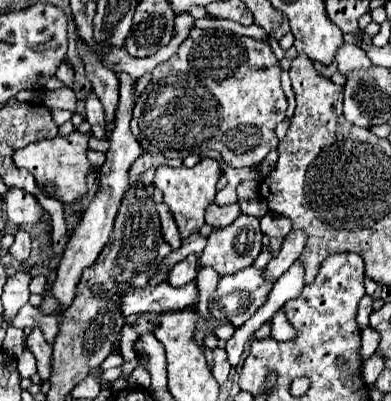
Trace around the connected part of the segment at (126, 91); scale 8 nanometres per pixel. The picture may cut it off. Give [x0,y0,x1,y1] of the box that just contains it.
[49,74,141,314]

